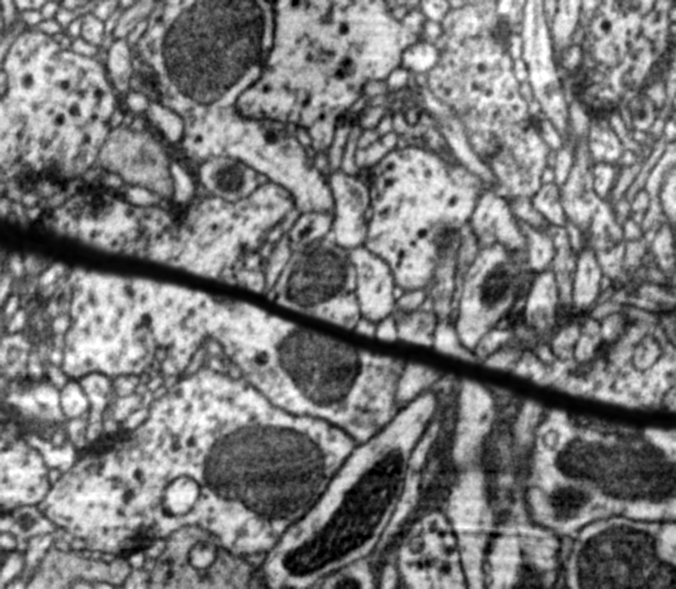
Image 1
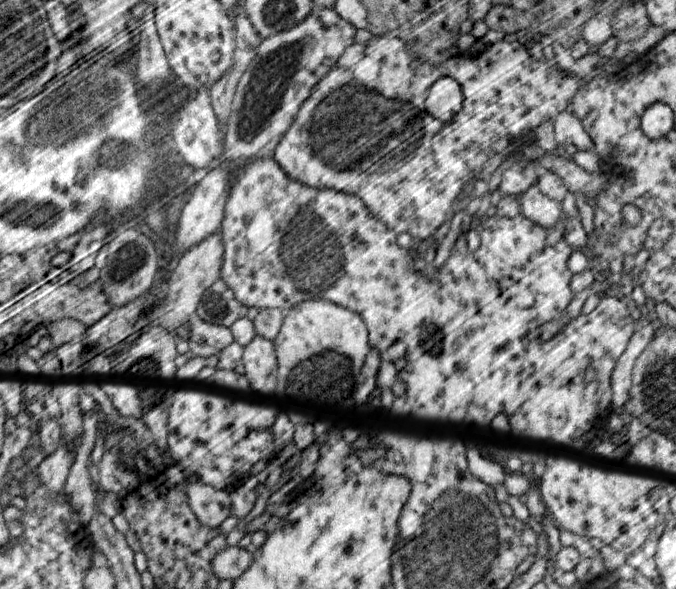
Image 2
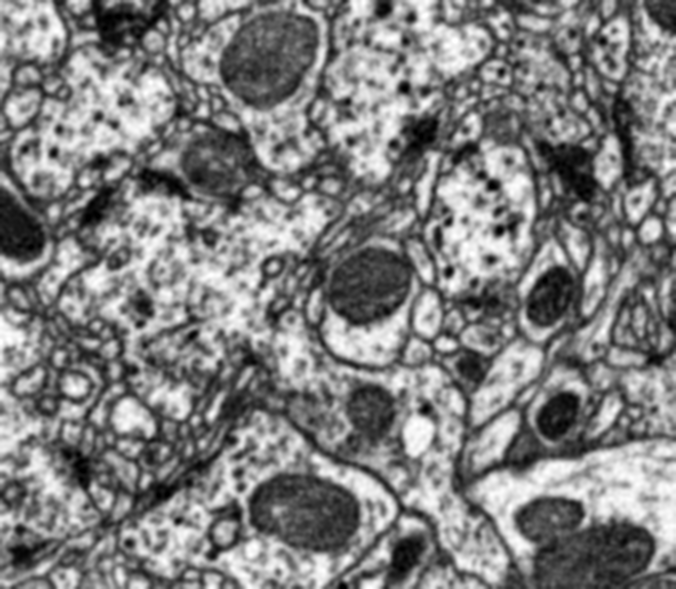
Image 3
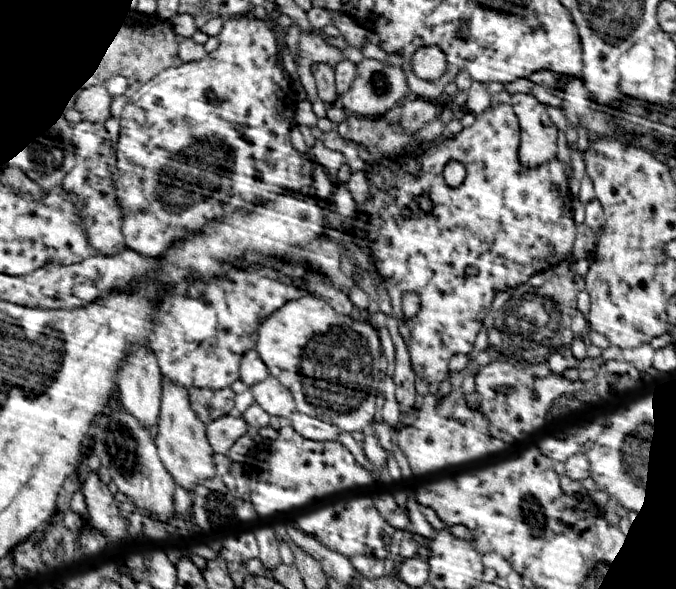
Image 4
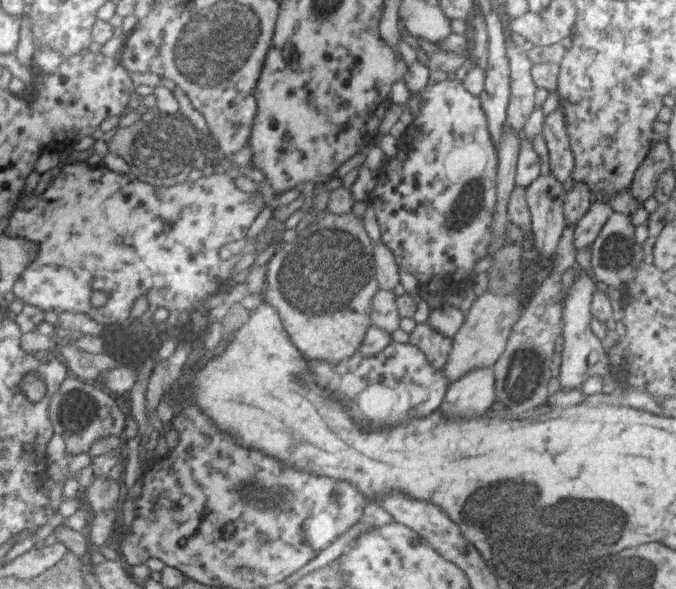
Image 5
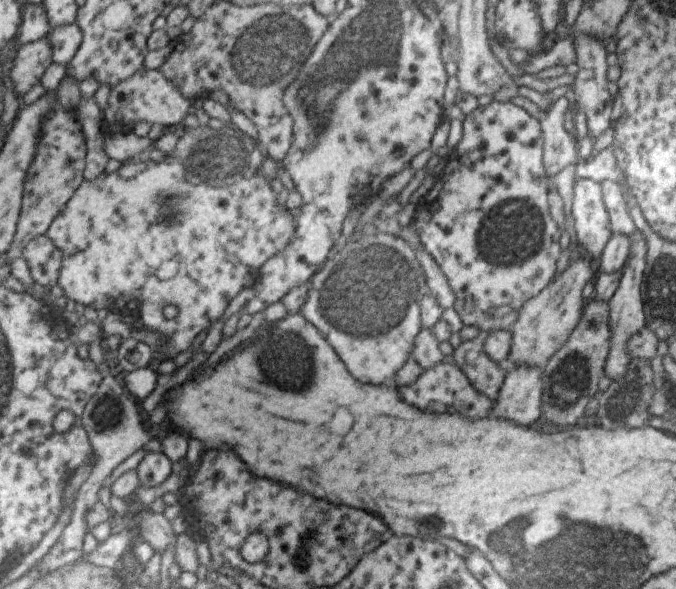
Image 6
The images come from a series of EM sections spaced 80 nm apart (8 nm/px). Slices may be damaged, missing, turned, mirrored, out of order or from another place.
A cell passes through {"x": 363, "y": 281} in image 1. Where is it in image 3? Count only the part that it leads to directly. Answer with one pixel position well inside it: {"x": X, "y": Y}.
{"x": 427, "y": 313}

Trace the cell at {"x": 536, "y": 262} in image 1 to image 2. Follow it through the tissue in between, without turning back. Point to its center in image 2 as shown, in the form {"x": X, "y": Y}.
{"x": 124, "y": 395}

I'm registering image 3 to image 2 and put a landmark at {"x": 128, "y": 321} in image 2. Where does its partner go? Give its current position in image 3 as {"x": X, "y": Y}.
{"x": 557, "y": 361}

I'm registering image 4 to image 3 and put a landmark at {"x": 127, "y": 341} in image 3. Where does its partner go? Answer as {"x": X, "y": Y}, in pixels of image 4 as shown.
{"x": 436, "y": 137}

